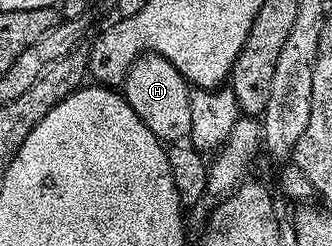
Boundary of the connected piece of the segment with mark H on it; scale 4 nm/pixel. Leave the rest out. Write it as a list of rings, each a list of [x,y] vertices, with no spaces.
[[[145,53],[129,67],[121,86],[129,107],[137,111],[141,123],[153,131],[164,143],[179,143],[190,138],[190,97],[192,86],[183,78],[181,71],[155,53]]]

